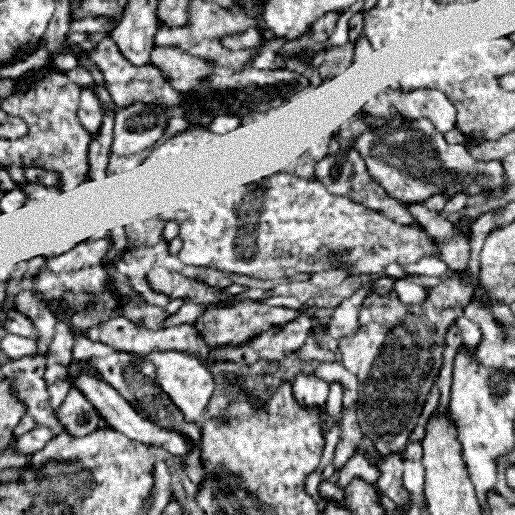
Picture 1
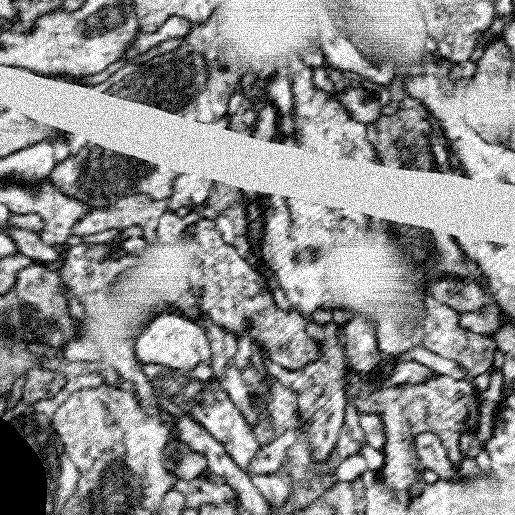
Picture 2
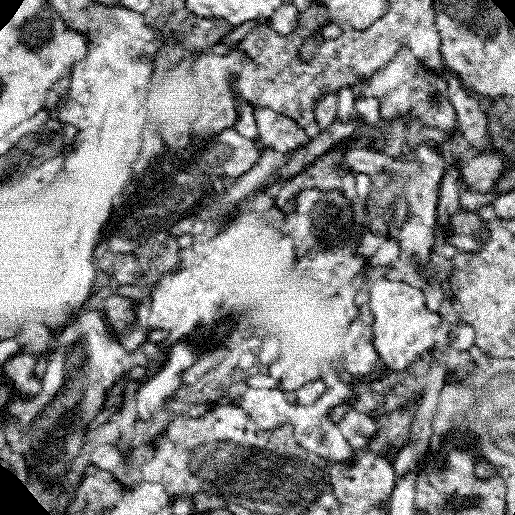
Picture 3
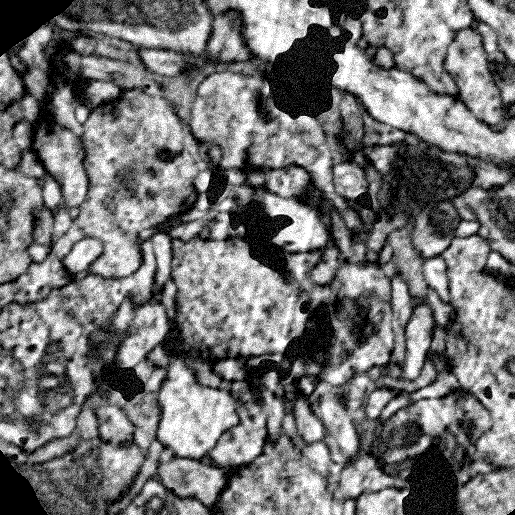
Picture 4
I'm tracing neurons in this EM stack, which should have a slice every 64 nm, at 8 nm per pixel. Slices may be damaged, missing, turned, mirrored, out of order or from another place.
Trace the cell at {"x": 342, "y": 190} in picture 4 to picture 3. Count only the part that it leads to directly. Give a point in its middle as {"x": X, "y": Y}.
{"x": 184, "y": 227}

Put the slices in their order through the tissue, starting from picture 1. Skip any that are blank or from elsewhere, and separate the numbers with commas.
1, 2, 3, 4

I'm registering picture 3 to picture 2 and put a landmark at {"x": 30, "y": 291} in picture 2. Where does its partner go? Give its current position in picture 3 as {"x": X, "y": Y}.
{"x": 443, "y": 458}

